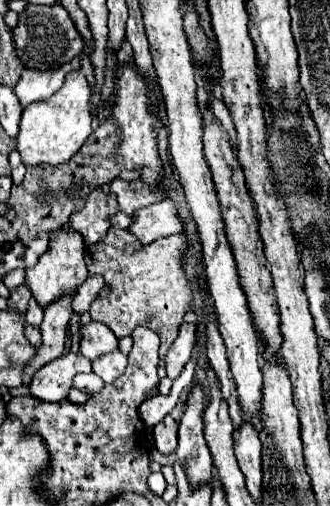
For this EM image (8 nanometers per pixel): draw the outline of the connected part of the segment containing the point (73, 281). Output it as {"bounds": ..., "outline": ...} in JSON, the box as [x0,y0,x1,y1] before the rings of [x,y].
{"bounds":[26,225,88,309],"outline":[[[66,225],[64,229],[58,229],[52,233],[50,251],[46,251],[46,255],[42,255],[42,259],[30,271],[26,271],[26,285],[32,291],[32,295],[36,297],[38,305],[42,309],[46,309],[50,303],[54,303],[62,297],[76,295],[78,287],[86,281],[86,277],[88,277],[88,271],[84,265],[82,239],[78,239],[78,235],[70,235],[70,229]]]}

